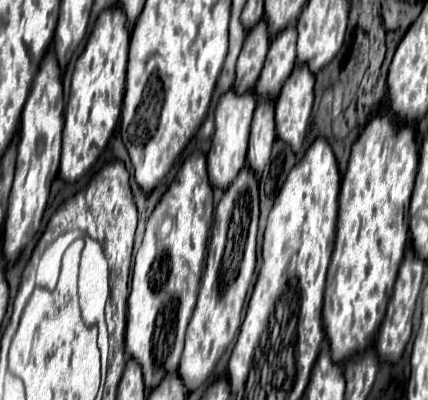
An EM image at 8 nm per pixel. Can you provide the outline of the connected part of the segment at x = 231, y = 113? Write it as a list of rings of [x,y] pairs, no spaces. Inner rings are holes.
[[[229,91],[219,99],[219,105],[215,109],[213,145],[207,155],[207,169],[209,169],[209,179],[213,187],[219,187],[225,191],[237,179],[237,173],[243,169],[247,161],[247,141],[249,141],[249,129],[251,129],[255,105],[257,105],[257,97],[253,93],[237,95]]]

